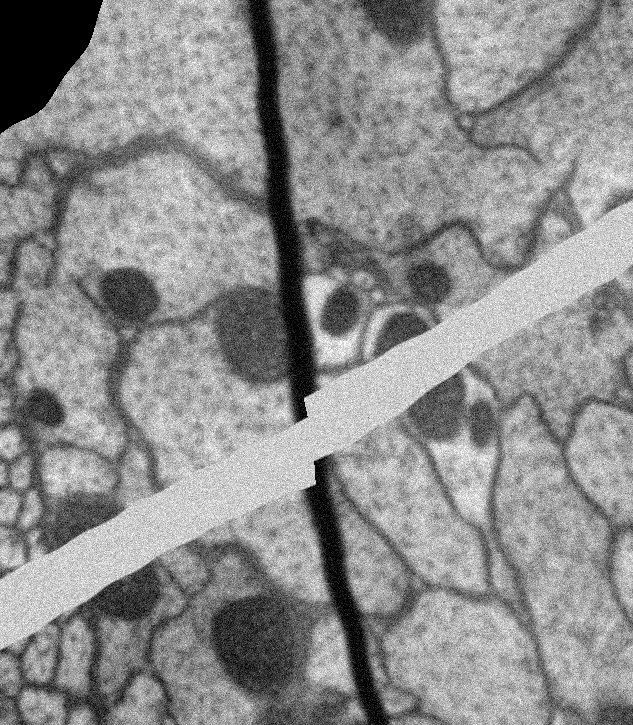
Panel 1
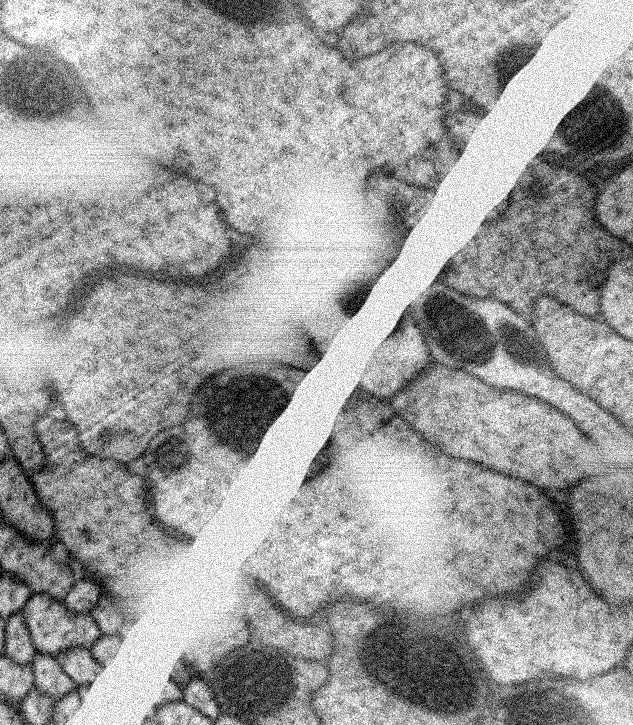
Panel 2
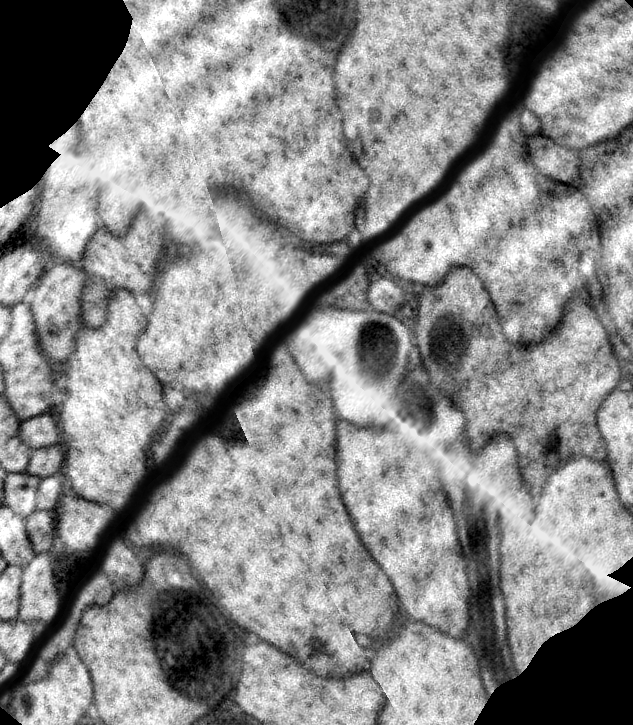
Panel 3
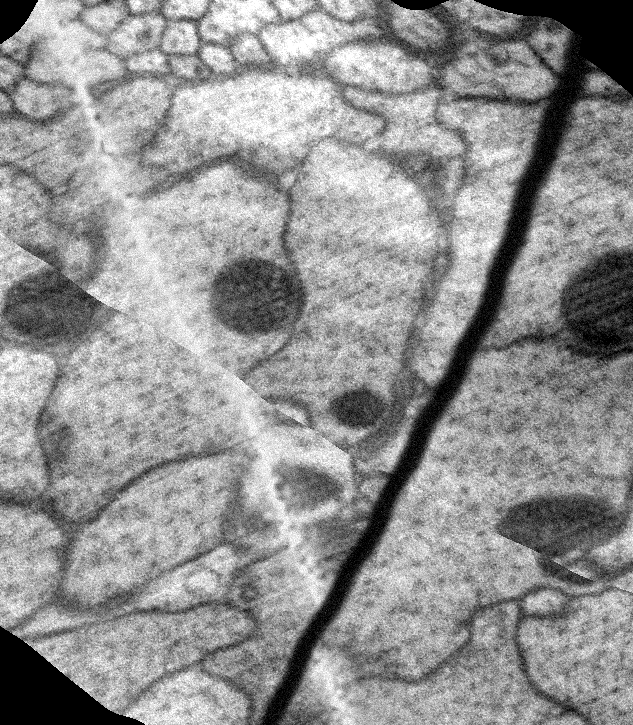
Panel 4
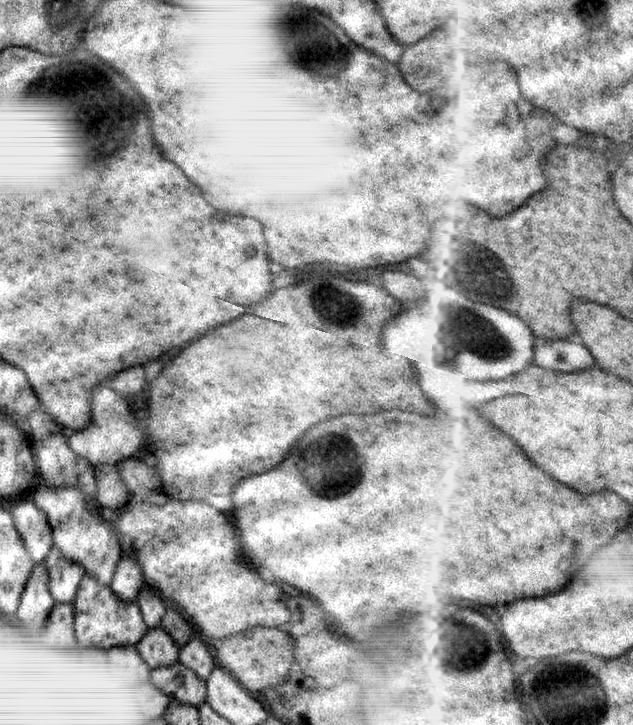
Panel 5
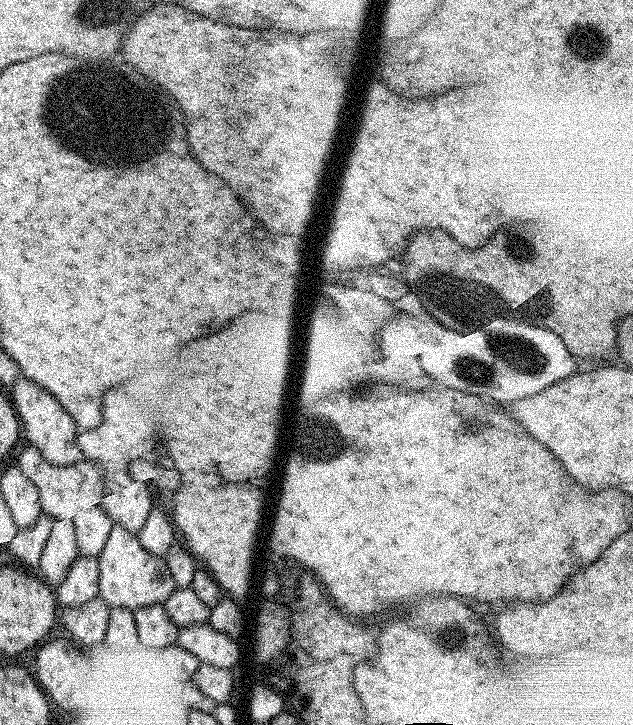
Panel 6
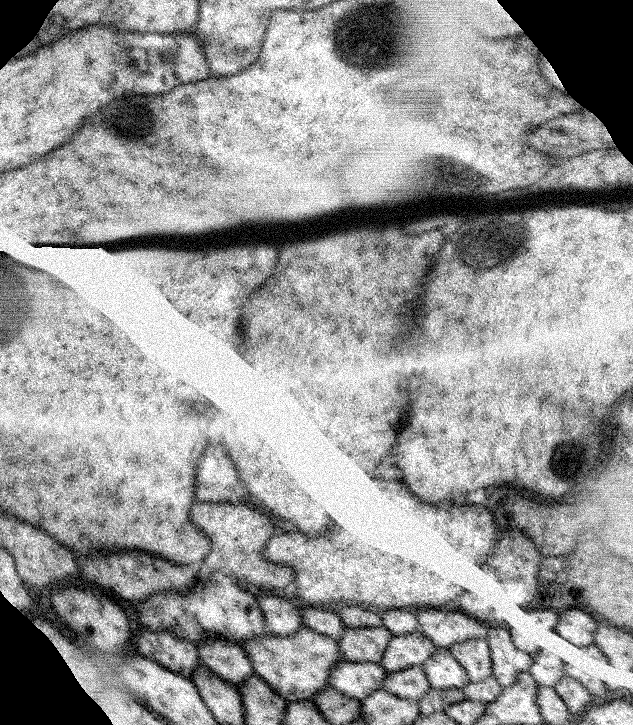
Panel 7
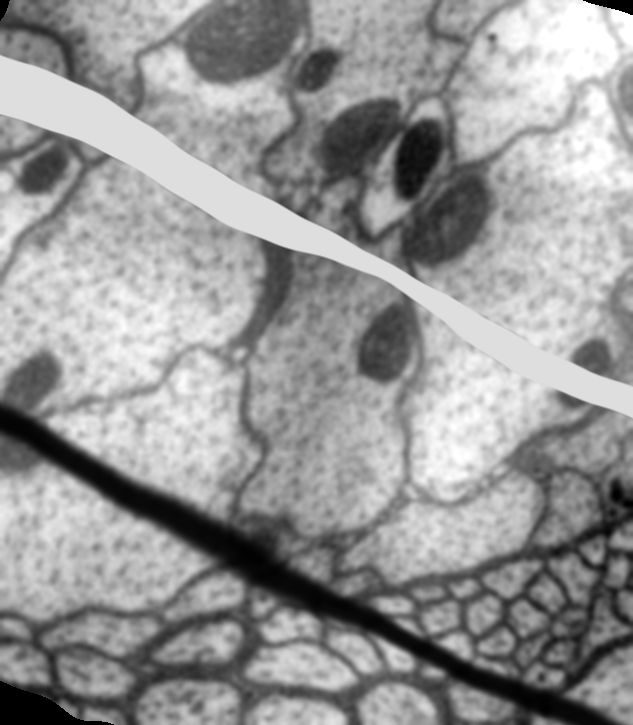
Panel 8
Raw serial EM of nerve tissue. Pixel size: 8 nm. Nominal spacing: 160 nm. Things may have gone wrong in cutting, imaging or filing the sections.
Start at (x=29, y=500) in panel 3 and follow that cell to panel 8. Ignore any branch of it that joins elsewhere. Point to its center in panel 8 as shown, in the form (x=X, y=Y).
(x=438, y=617)

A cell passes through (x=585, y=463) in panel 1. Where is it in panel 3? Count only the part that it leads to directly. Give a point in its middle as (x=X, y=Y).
(x=592, y=537)

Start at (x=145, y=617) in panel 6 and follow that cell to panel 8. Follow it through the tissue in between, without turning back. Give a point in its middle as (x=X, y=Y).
(x=457, y=648)

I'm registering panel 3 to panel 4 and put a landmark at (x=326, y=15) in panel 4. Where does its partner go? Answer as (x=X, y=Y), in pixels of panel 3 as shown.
(x=18, y=339)

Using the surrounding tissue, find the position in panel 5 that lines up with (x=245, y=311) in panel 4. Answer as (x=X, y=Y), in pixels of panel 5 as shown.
(x=338, y=458)

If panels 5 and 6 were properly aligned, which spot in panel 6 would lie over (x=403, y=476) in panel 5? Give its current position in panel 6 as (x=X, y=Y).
(x=392, y=446)

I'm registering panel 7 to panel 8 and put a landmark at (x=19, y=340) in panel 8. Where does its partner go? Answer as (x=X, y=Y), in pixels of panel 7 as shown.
(x=83, y=194)

